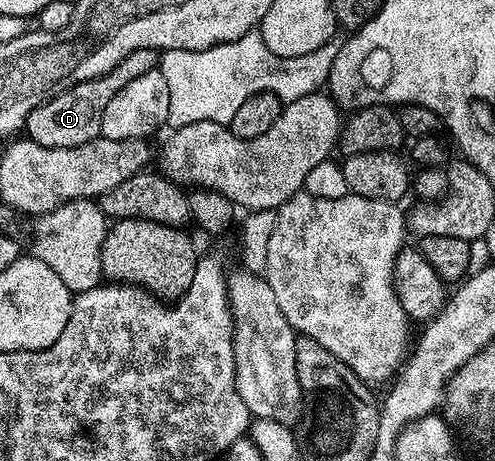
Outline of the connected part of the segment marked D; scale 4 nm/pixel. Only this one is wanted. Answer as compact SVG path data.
M137 49L129 53L129 57L122 59L109 73L101 77L93 77L89 81L81 81L65 93L45 101L33 113L29 113L25 124L25 135L37 145L46 147L76 147L85 145L89 141L98 139L101 136L101 117L105 114L105 109L109 106L113 93L117 93L124 85L129 85L129 81L141 77L141 73L149 73L156 70L157 53L153 49Z

